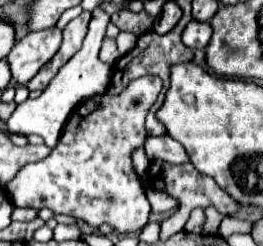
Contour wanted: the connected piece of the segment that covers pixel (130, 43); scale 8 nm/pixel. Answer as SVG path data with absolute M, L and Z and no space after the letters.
M119 32L119 36L115 38L115 42L117 42L117 50L119 50L119 54L123 56L123 54L127 54L129 50L135 48L137 36L135 36L135 34L129 34L129 32Z

